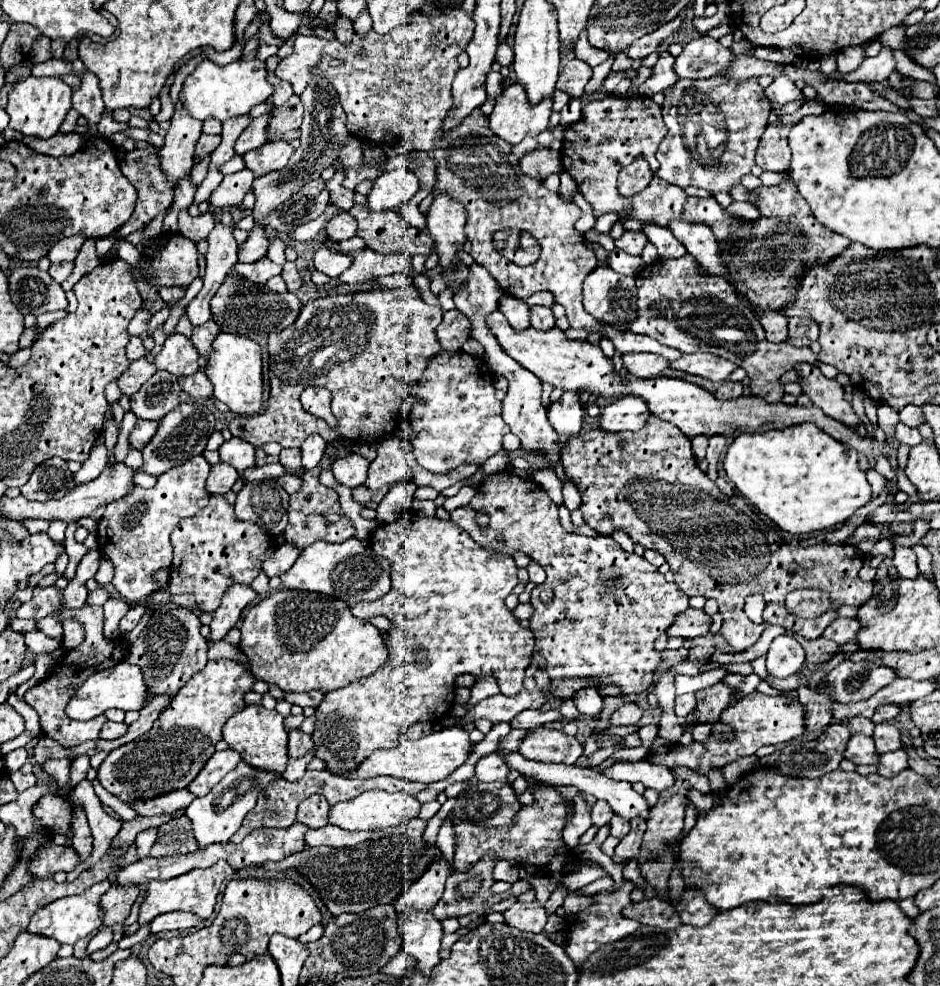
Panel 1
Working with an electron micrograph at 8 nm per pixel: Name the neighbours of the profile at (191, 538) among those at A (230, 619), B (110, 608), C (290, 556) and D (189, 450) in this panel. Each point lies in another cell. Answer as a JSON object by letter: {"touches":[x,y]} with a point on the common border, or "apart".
{"A":{"touches":[225,590]},"B":"apart","C":{"touches":[269,556]},"D":"apart"}

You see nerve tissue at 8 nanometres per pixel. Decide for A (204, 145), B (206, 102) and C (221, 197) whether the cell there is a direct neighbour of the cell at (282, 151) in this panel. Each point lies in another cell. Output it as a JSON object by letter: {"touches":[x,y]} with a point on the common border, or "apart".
{"A":"apart","B":"apart","C":{"touches":[251,170]}}

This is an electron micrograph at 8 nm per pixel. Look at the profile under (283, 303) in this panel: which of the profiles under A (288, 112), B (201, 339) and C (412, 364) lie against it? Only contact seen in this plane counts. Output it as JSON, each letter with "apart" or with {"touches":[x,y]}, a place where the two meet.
{"A":"apart","B":{"touches":[217,323]},"C":{"touches":[290,324]}}

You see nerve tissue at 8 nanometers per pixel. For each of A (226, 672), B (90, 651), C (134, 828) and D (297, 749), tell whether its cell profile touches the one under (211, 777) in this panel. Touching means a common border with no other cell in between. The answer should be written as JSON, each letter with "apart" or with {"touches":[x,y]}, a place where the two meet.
{"A":{"touches":[201,769]},"B":"apart","C":"apart","D":"apart"}

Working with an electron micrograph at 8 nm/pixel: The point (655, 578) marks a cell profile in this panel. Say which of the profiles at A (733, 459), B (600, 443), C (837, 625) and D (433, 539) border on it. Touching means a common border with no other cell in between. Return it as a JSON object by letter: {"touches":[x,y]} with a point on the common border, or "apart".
{"A":"apart","B":{"touches":[682,590]},"C":"apart","D":{"touches":[477,542]}}

